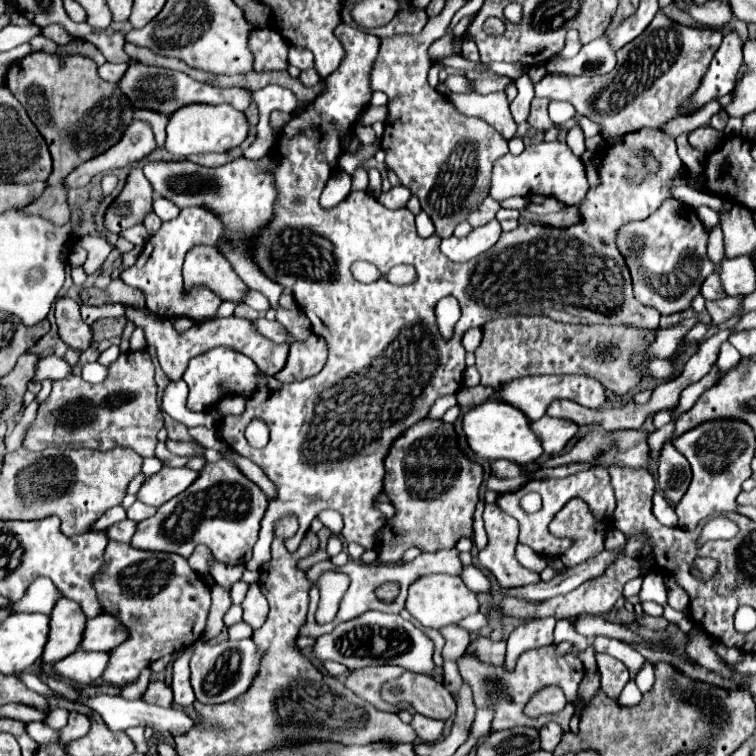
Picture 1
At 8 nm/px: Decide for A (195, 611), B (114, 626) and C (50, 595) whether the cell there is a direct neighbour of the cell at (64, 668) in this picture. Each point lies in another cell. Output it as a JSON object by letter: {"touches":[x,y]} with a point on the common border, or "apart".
{"A":{"touches":[107,666]},"B":{"touches":[94,650]},"C":"apart"}

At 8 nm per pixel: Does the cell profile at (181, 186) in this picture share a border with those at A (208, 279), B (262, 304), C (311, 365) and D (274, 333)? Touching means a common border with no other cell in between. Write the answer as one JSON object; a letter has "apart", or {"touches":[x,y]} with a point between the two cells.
{"A":{"touches":[231,266]},"B":{"touches":[262,294]},"C":{"touches":[305,339]},"D":{"touches":[286,329]}}

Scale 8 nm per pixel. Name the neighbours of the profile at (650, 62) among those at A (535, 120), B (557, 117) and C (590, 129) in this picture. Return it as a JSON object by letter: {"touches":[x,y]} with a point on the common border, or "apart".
{"A":{"touches":[542,97]},"B":{"touches":[567,101]},"C":{"touches":[591,121]}}

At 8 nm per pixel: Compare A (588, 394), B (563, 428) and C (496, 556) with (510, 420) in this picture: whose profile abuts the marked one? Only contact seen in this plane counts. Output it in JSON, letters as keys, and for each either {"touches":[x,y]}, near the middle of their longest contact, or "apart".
{"A":{"touches":[514,406]},"B":{"touches":[537,435]},"C":"apart"}

